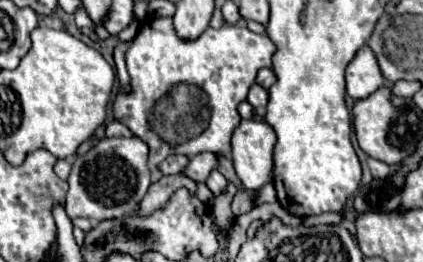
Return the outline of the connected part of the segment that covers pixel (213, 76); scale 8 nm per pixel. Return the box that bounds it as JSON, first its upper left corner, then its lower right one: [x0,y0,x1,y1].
[112,17,272,173]

